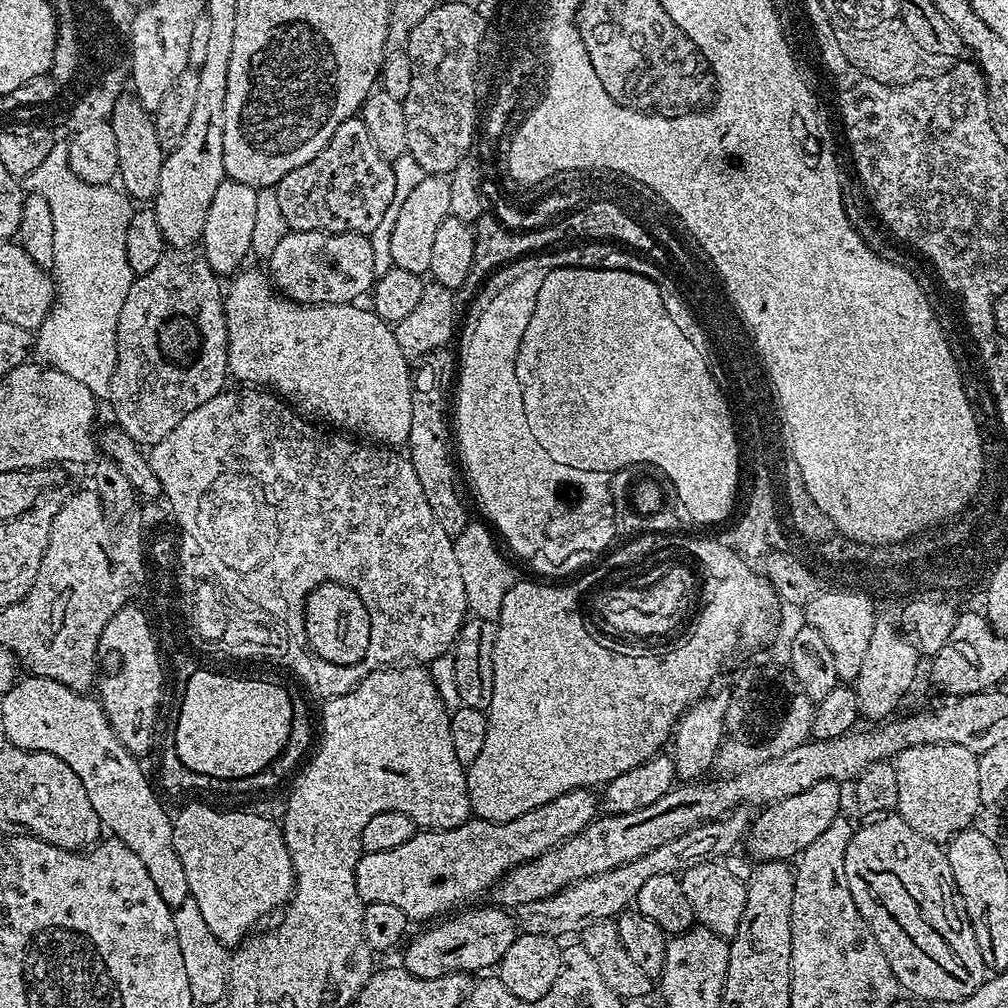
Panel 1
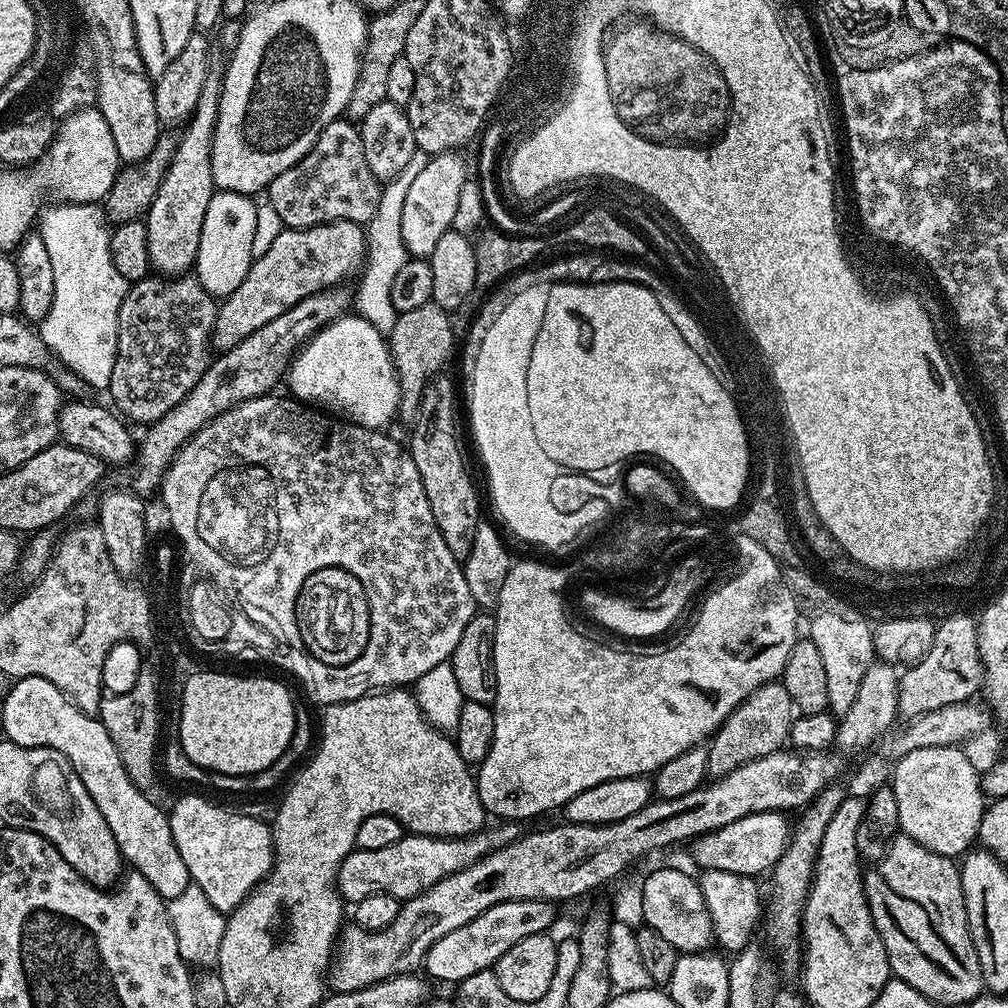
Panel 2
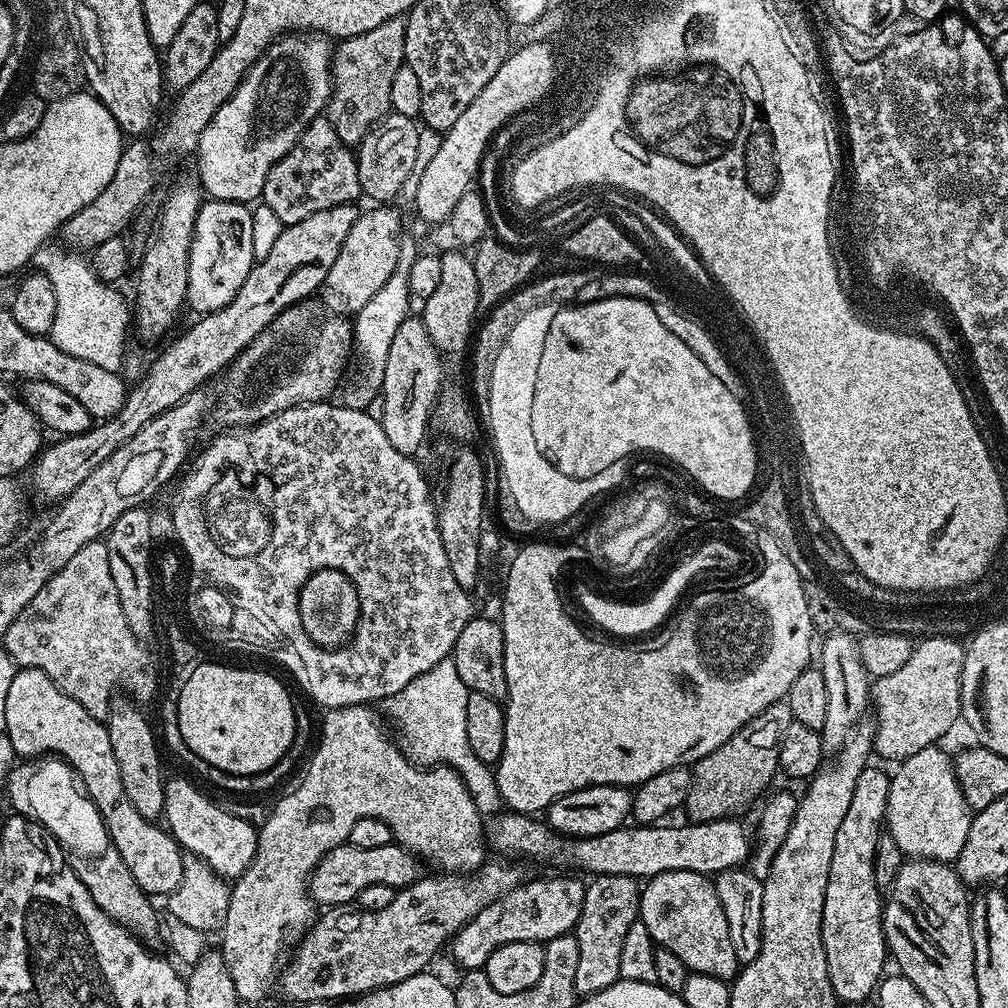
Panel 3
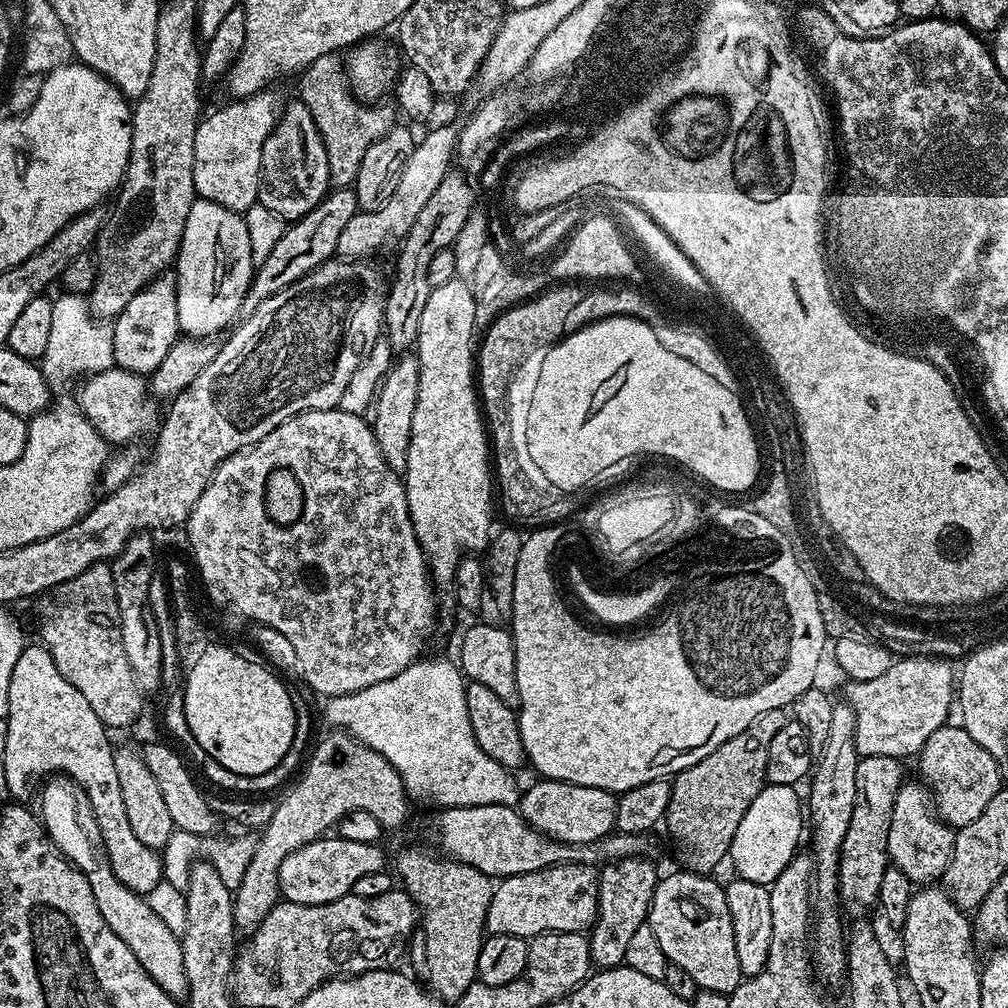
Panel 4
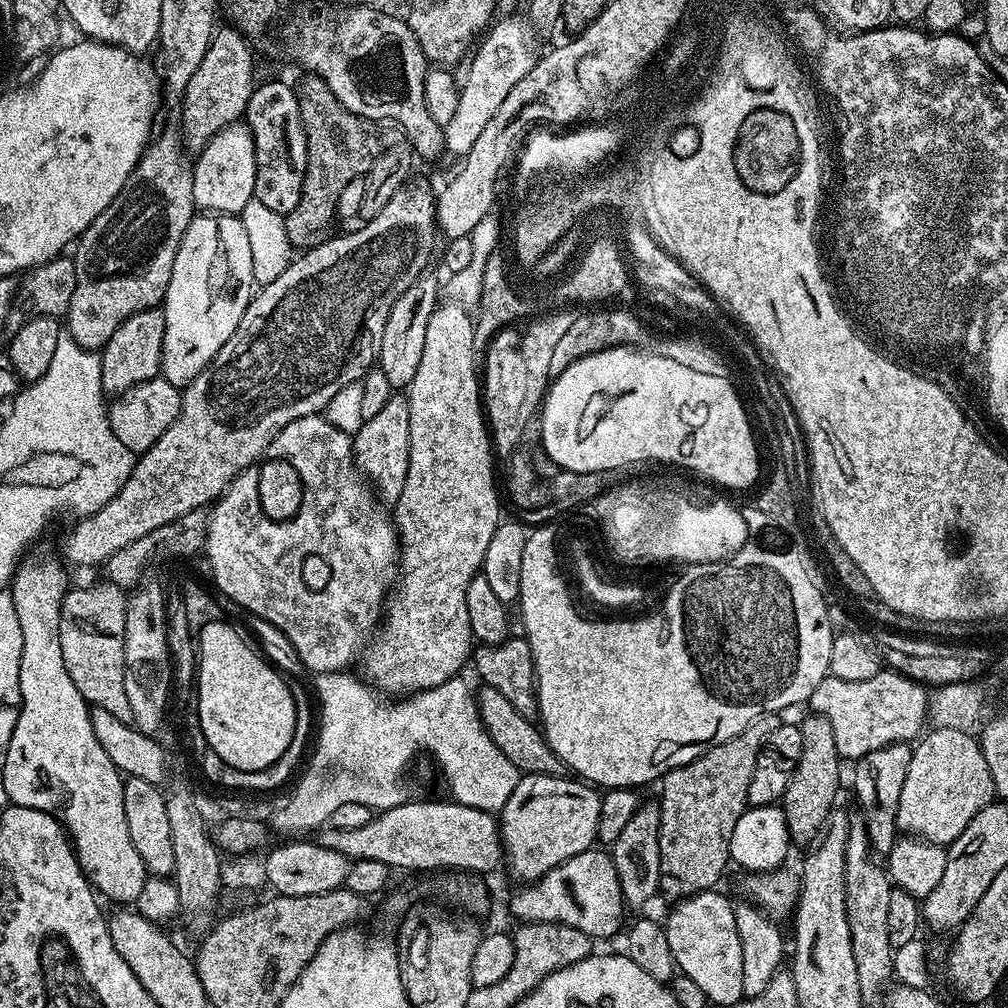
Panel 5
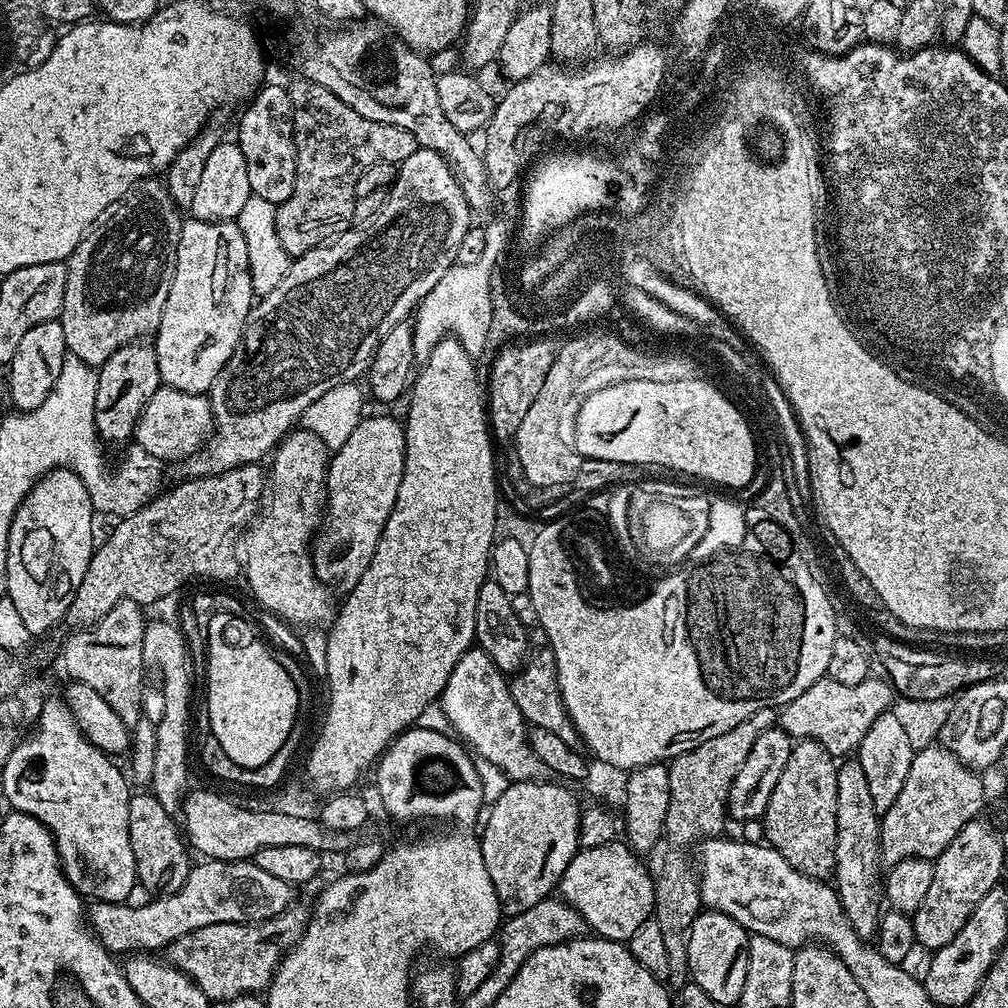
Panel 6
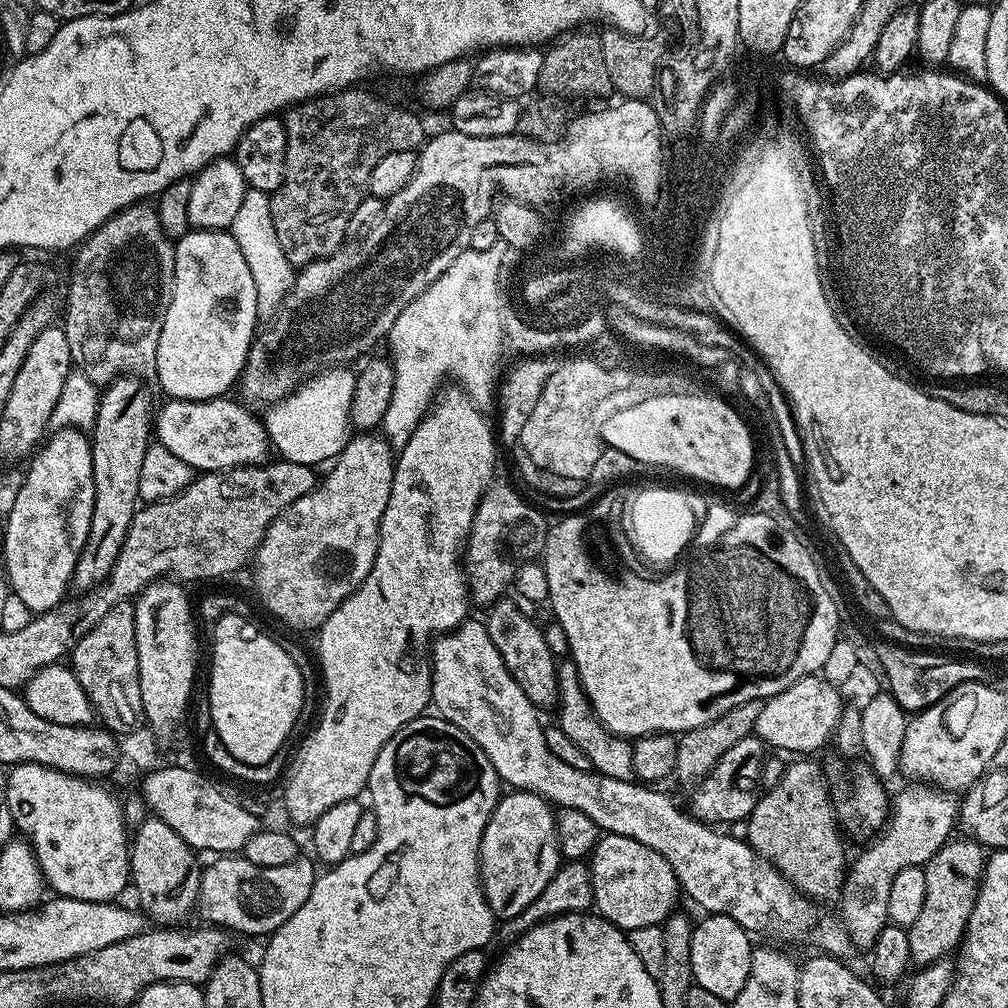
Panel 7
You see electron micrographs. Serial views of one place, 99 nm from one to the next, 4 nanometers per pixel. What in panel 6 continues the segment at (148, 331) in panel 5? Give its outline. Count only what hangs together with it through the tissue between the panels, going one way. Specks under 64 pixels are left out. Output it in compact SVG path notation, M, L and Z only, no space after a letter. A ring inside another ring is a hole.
M133 342L114 350L114 354L110 354L110 358L106 358L106 362L100 365L96 381L98 382L98 390L94 394L96 433L105 445L127 445L133 439L142 410L146 410L146 402L150 402L150 398L154 398L154 394L162 386L155 347L148 342Z

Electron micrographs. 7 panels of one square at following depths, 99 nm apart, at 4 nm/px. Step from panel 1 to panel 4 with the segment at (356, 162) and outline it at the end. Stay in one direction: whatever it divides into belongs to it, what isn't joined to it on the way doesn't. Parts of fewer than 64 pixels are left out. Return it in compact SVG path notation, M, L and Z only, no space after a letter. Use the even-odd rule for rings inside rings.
M292 98L284 105L274 130L266 138L262 146L262 162L260 163L260 185L258 186L258 203L266 206L266 210L274 210L285 222L300 220L314 206L318 206L330 191L330 162L326 162L326 146L322 142L322 134L318 134L318 126L314 126L314 118L310 118L310 110L299 98Z

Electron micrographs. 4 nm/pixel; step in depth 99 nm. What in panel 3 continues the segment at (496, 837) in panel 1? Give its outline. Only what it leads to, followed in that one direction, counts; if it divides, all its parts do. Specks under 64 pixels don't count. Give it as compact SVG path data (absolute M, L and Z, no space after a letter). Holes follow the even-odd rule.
M345 842L330 850L318 862L318 866L312 871L312 877L308 880L308 891L317 905L348 906L357 899L362 890L376 883L397 890L405 888L407 884L420 879L420 867L422 864L416 853L408 851L398 843L362 850L362 846Z

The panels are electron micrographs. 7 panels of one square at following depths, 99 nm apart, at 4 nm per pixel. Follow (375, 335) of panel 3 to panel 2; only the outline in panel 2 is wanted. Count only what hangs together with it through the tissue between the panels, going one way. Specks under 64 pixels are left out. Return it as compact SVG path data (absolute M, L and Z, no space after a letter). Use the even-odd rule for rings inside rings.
M416 151L414 158L410 158L410 163L381 187L378 210L374 210L374 218L370 218L366 226L366 261L358 276L360 285L356 292L354 288L354 312L366 322L370 322L370 326L385 334L391 333L398 315L394 310L394 302L390 302L390 289L398 269L406 266L410 258L402 242L402 205L406 203L406 194L414 183L415 176L421 172L422 166L426 166L429 159L427 152Z

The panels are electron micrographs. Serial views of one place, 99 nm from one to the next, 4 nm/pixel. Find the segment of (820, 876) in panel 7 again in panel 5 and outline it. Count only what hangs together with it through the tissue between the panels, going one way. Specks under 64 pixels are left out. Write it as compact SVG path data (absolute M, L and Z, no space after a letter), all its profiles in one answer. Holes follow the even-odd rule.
M808 714L805 720L799 721L802 730L802 758L790 778L790 786L786 786L782 809L785 814L785 820L788 823L788 832L791 836L791 843L798 846L804 844L808 846L821 835L822 829L828 823L828 817L834 811L832 803L836 800L836 791L840 788L840 764L842 757L838 754L838 746L834 746L834 729L830 722L824 716Z

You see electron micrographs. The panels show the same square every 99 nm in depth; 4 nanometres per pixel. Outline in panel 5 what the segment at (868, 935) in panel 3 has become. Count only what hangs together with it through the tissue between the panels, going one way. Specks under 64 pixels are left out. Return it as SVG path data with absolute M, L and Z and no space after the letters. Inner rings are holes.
M902 743L882 746L882 750L874 750L855 761L856 800L860 803L858 812L864 819L873 853L887 854L897 842L898 798L902 798L902 782L906 782L906 770L910 770L911 757L912 748Z

